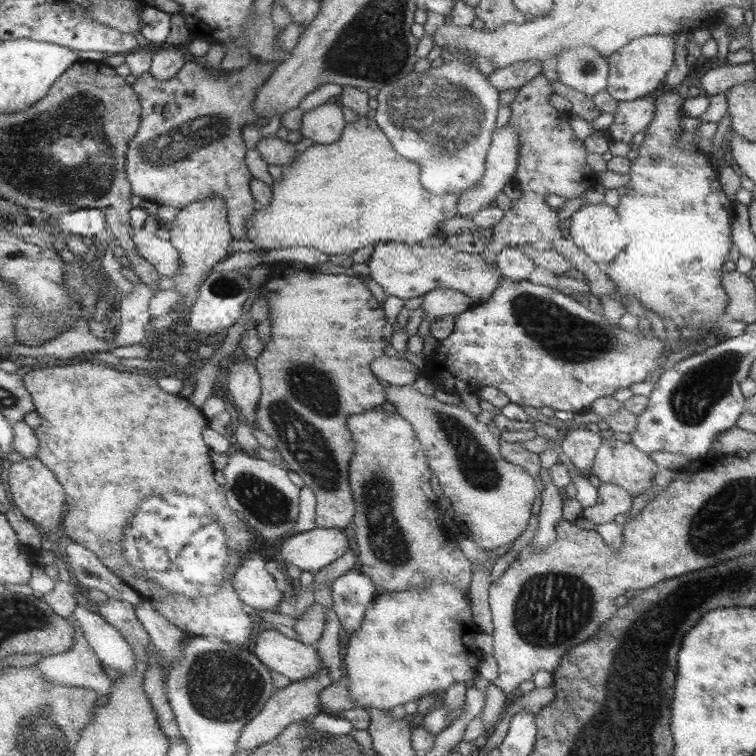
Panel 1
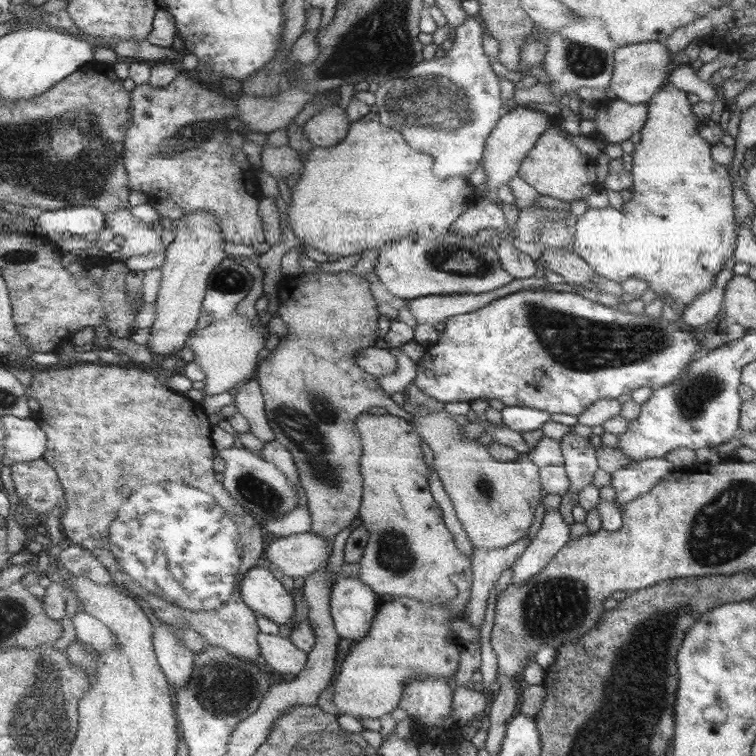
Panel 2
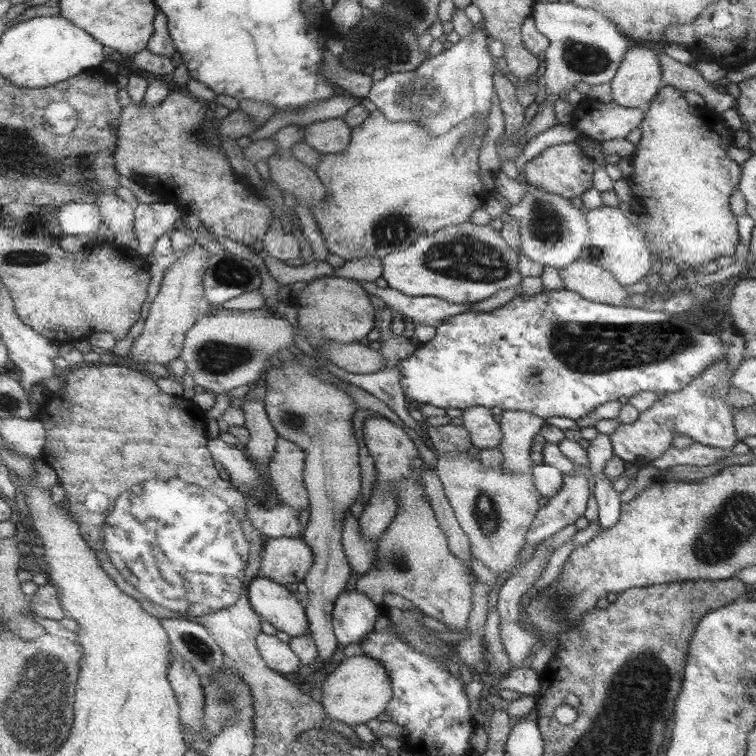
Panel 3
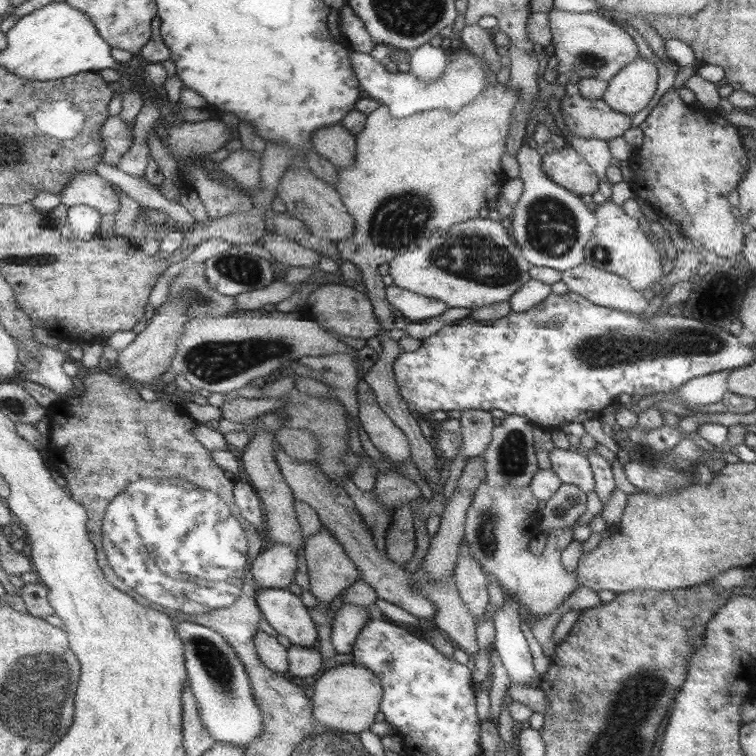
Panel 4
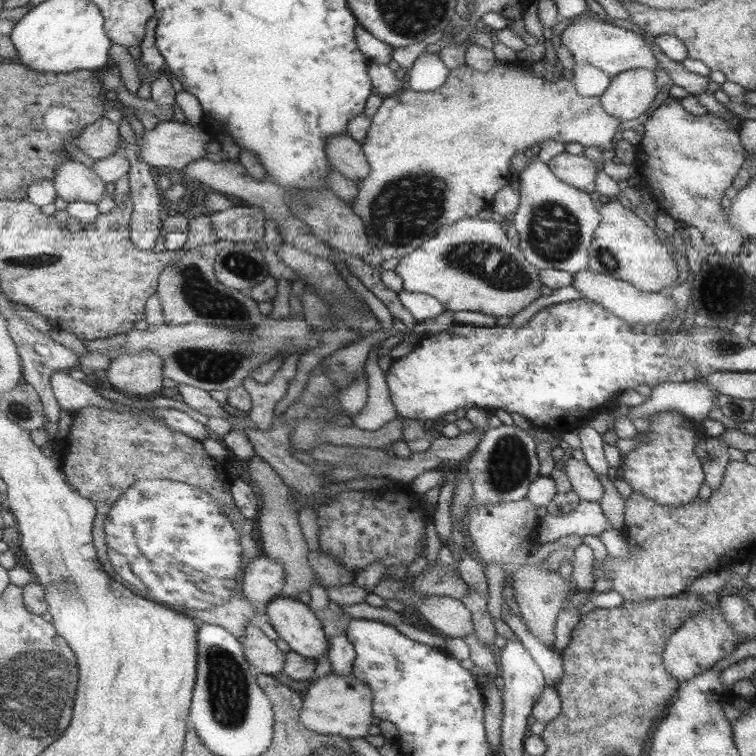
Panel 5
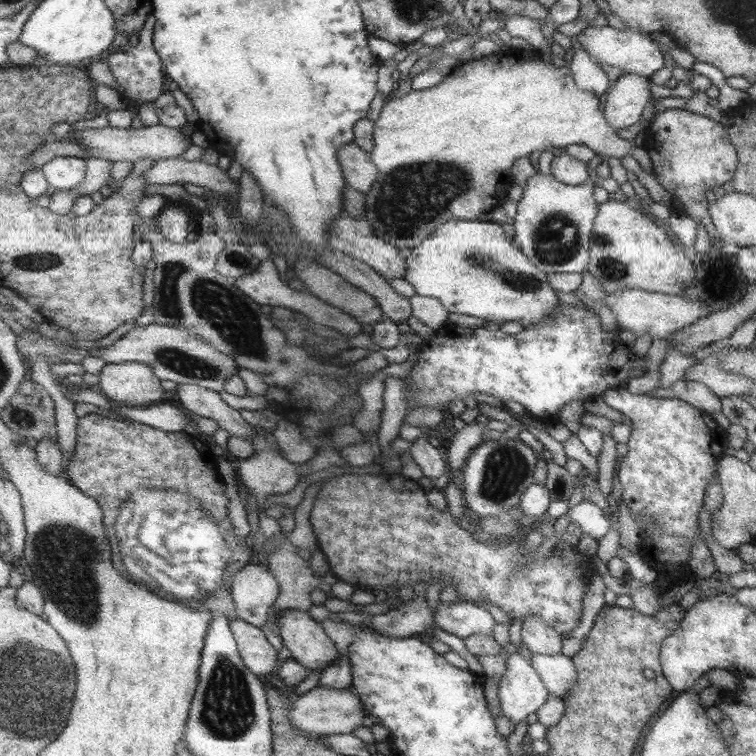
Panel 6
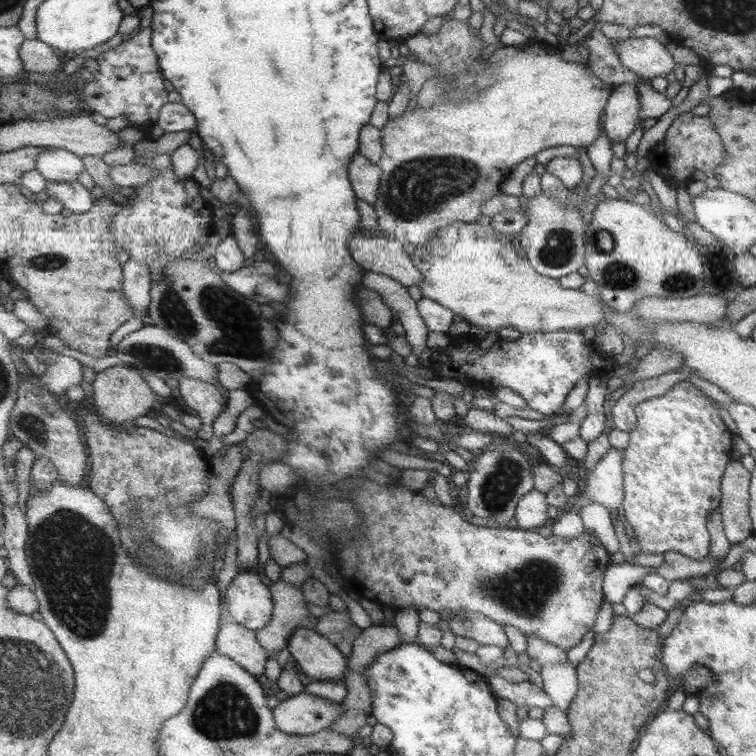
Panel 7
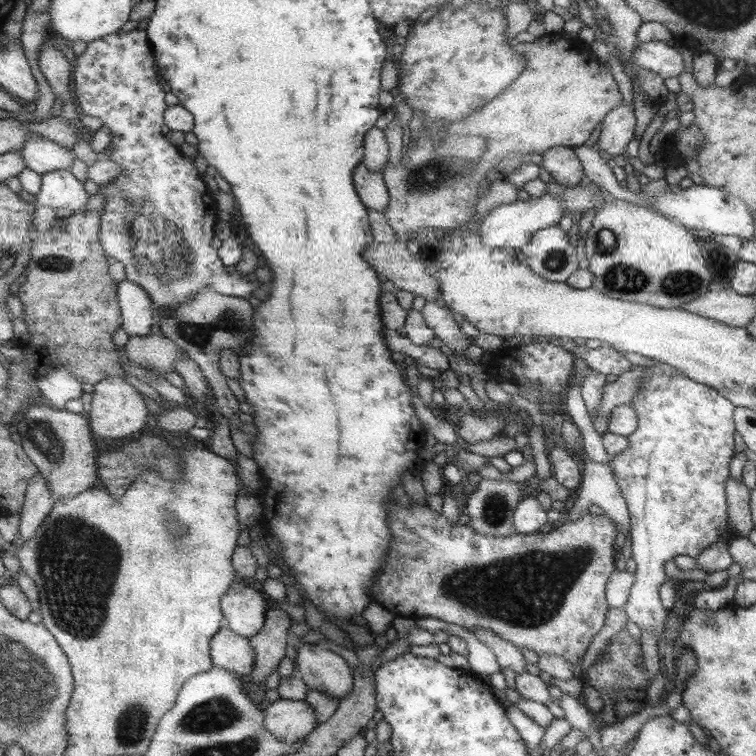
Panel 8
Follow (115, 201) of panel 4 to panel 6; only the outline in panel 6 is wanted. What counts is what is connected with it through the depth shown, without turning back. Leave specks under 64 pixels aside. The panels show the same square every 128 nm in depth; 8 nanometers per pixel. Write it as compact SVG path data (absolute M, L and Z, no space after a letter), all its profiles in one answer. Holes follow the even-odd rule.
M59 156L46 164L43 171L56 190L80 188L86 178L86 161L77 156Z

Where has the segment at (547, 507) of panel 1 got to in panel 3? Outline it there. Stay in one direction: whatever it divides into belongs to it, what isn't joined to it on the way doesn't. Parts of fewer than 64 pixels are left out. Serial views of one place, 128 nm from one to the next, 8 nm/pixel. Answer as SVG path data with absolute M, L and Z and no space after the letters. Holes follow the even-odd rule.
M543 541L540 545L537 546L534 556L524 564L515 575L507 578L507 581L502 586L499 592L499 599L497 602L497 609L500 613L500 626L499 633L501 634L501 641L507 655L509 656L510 664L512 664L512 668L519 668L520 664L524 662L526 656L531 650L536 650L539 639L537 637L532 636L530 633L521 629L518 625L518 620L521 618L520 616L520 604L521 598L534 586L534 582L538 580L545 570L547 564L549 562L548 558L550 557L550 549L547 541Z

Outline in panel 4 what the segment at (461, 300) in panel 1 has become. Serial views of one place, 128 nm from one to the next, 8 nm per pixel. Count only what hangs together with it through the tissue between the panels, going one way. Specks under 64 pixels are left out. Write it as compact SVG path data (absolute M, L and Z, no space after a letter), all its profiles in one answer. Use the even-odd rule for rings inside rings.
M393 285L387 288L386 294L388 294L389 304L399 310L411 323L420 323L429 318L436 318L449 309L441 300L420 296Z

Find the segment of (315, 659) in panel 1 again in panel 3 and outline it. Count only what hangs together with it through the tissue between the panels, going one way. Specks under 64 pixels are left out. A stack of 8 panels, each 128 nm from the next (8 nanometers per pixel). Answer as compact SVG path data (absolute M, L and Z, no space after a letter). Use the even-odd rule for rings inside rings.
M262 633L257 636L257 647L261 649L265 663L277 673L290 674L302 666L301 659L293 651L293 647L276 636Z

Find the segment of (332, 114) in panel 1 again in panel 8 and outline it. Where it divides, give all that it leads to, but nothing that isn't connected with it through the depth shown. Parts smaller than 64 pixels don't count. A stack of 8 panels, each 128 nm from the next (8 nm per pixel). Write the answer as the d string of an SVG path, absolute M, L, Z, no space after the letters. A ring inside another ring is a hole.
M363 162L357 164L352 173L355 188L368 209L384 212L389 203L389 189L385 184L384 173L367 169Z

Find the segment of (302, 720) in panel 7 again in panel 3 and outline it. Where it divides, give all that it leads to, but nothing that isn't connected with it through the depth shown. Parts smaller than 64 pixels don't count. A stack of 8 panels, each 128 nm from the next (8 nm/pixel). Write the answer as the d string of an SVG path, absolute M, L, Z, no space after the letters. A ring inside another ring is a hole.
M370 655L347 657L327 677L321 687L325 711L337 721L354 728L365 725L385 712L393 699L393 680L379 660Z

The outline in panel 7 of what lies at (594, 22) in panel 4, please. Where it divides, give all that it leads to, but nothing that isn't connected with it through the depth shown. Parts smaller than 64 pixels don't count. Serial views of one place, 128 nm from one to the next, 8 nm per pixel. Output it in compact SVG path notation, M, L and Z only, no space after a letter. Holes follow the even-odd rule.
M630 37L618 41L613 48L623 66L645 80L666 77L677 65L665 45L655 38Z

